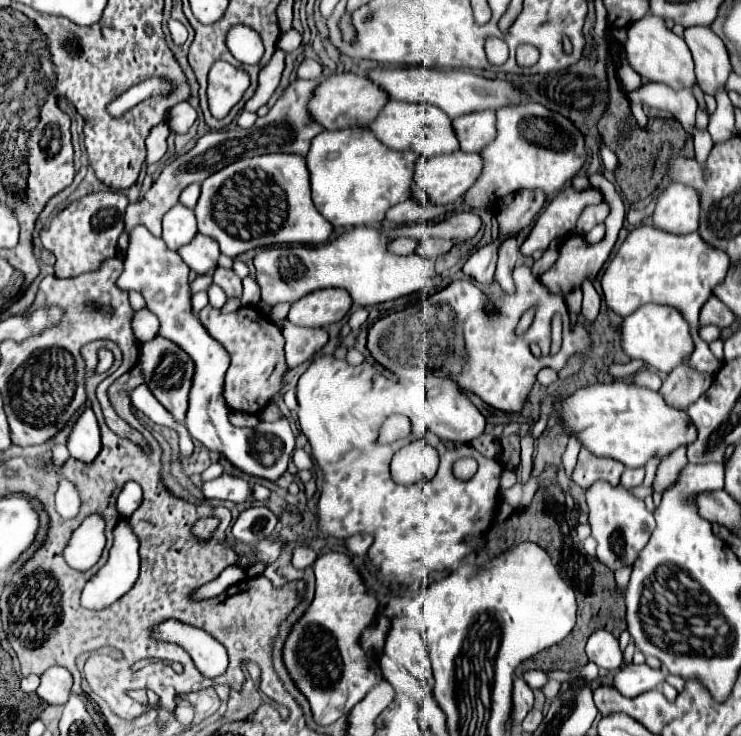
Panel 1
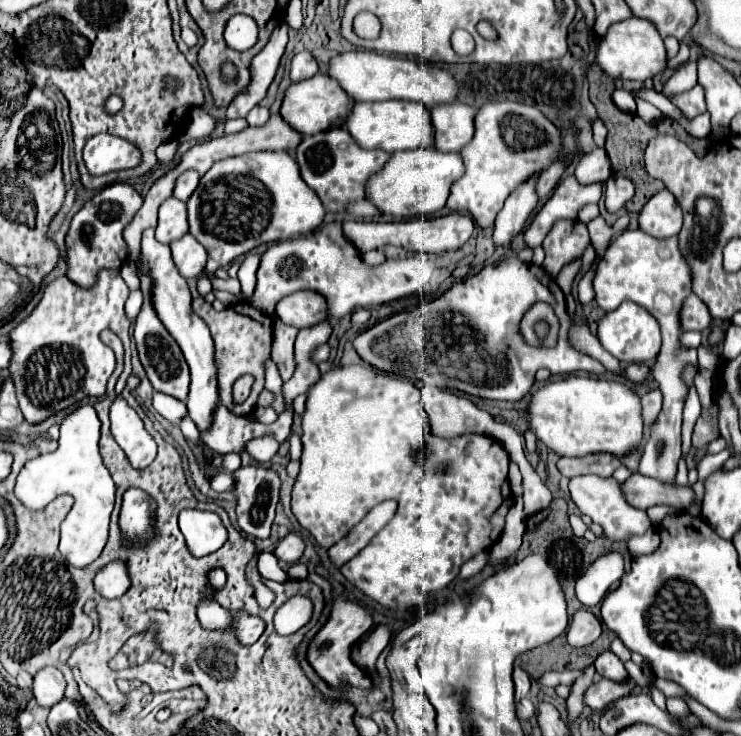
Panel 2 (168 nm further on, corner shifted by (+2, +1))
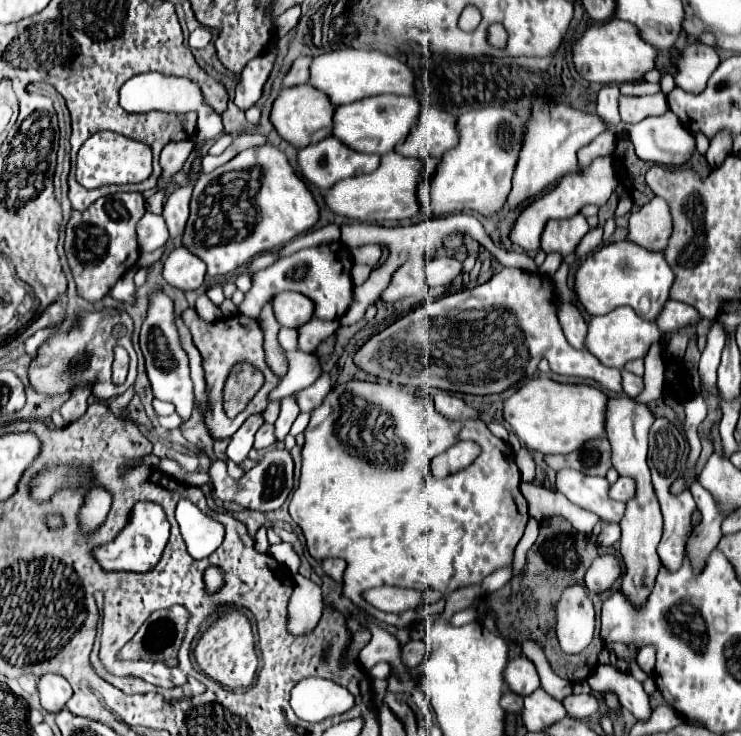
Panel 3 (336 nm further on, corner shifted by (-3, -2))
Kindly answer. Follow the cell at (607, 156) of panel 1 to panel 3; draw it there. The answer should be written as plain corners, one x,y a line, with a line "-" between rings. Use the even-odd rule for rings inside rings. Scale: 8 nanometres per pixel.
605,85
601,87
597,95
597,113
603,117
607,123
619,123
619,111
617,111
617,99
619,99
619,87
617,85

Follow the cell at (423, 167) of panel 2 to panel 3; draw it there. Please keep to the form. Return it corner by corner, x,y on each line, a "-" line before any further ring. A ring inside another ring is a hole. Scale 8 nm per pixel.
387,153
381,157
381,165
371,175
341,179
339,183
335,183
335,187
331,187
331,191
323,193
323,199
335,215
357,219
361,223
409,219
421,213
417,187
421,183
423,171
435,165
437,165
437,159
421,161
421,159
407,159
397,153

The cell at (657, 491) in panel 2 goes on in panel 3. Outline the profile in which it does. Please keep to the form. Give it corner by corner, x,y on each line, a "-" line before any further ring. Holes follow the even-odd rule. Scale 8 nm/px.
619,477
611,487
609,487
611,499
615,501
629,501
631,495
635,495
635,481
629,477

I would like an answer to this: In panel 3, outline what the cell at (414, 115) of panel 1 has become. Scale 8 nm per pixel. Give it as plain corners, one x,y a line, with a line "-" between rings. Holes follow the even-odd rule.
375,95
359,99
355,103
337,105
333,119
333,135
341,143
347,143
347,147
351,147
353,151
385,155
393,151
407,137
407,133
411,133
417,115
419,115
419,101
415,97

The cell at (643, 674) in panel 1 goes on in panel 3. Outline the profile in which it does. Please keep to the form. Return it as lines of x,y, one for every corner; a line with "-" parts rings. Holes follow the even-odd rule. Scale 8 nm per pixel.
569,695
561,703
563,703
567,715
575,717
575,719
585,719
599,711
599,703
593,695

